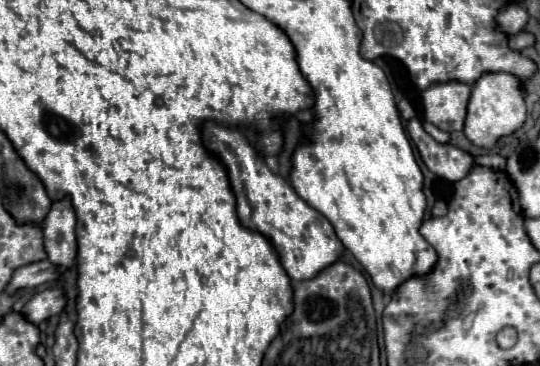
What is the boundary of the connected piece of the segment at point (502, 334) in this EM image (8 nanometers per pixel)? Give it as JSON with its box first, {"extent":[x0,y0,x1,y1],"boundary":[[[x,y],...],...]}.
{"extent":[497,327,517,349],"boundary":[[[505,327],[505,329],[499,331],[499,335],[497,335],[497,343],[499,343],[499,347],[503,347],[503,349],[511,347],[511,345],[515,343],[515,339],[517,339],[517,331],[515,331],[513,327]]]}

